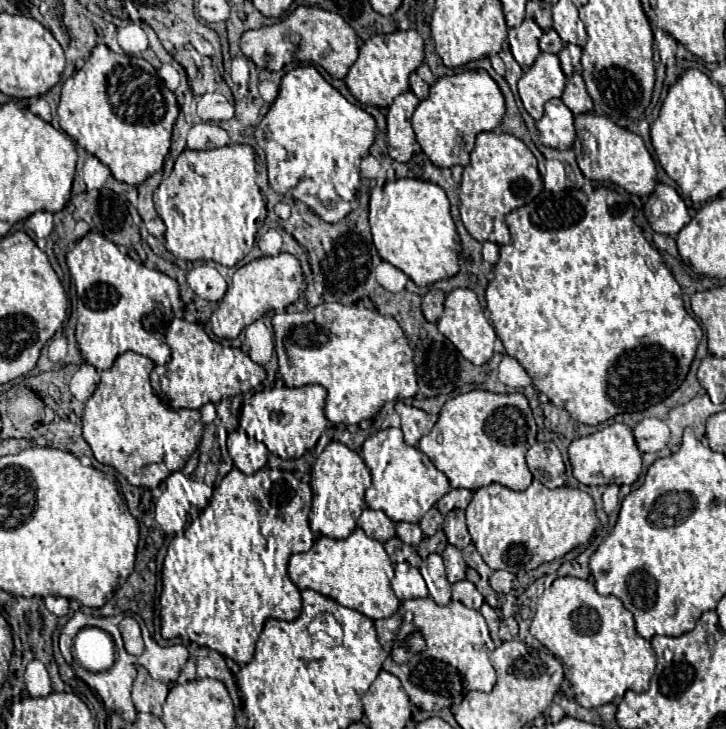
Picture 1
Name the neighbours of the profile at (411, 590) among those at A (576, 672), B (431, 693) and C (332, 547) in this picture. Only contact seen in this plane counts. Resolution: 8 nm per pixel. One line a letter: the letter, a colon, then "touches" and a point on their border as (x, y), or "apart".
A: apart
B: touches (416, 597)
C: touches (391, 586)

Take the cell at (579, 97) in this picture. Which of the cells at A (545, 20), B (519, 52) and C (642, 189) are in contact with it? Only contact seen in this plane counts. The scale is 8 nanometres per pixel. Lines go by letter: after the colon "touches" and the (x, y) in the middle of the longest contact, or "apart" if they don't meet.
A: apart
B: apart
C: touches (583, 112)

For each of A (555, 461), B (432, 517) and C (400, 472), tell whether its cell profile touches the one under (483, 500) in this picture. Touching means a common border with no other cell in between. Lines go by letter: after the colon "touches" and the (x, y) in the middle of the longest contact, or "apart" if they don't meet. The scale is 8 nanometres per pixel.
A: touches (546, 485)
B: apart
C: apart

